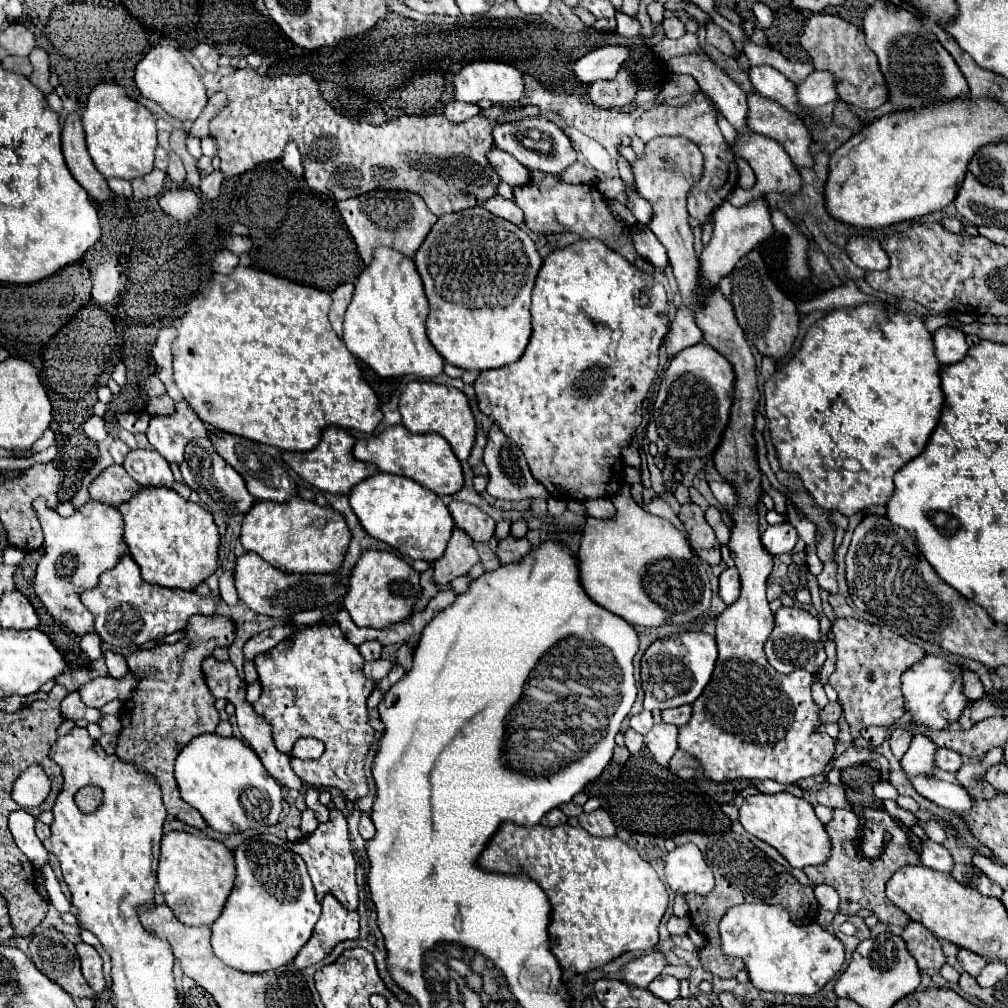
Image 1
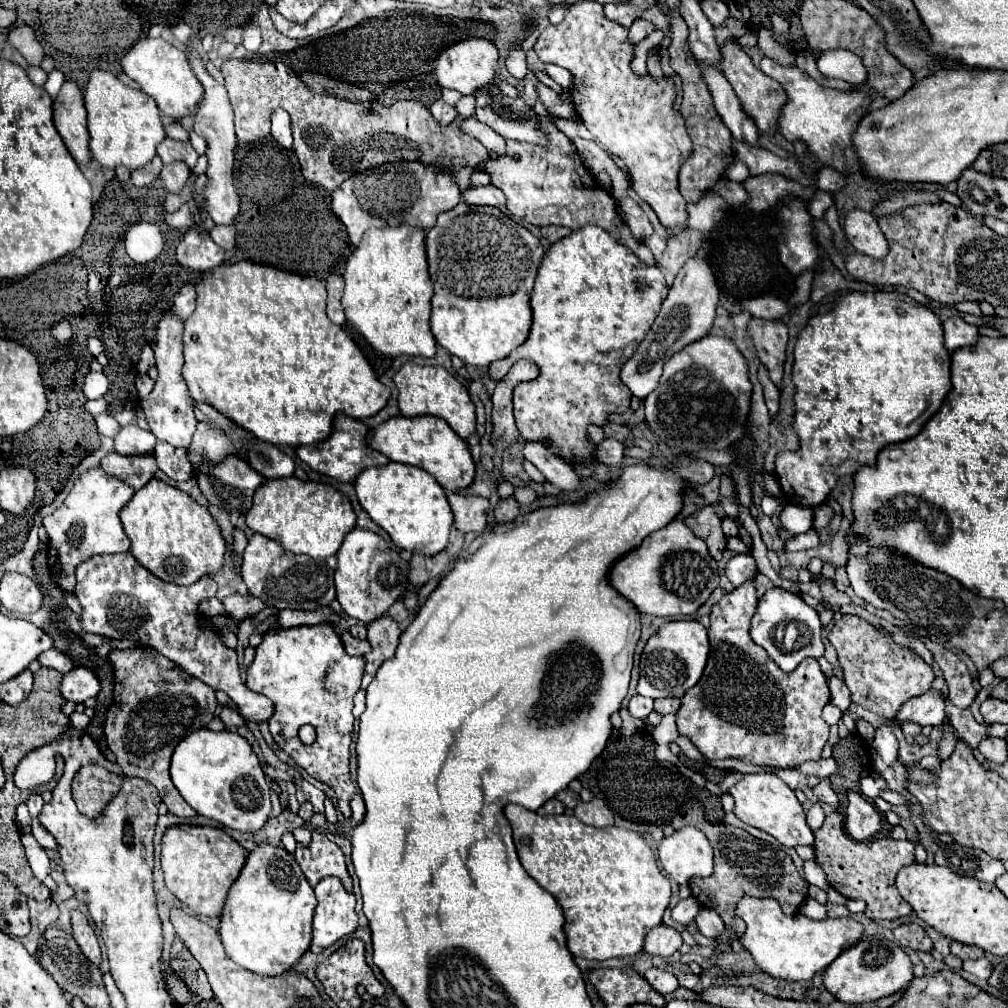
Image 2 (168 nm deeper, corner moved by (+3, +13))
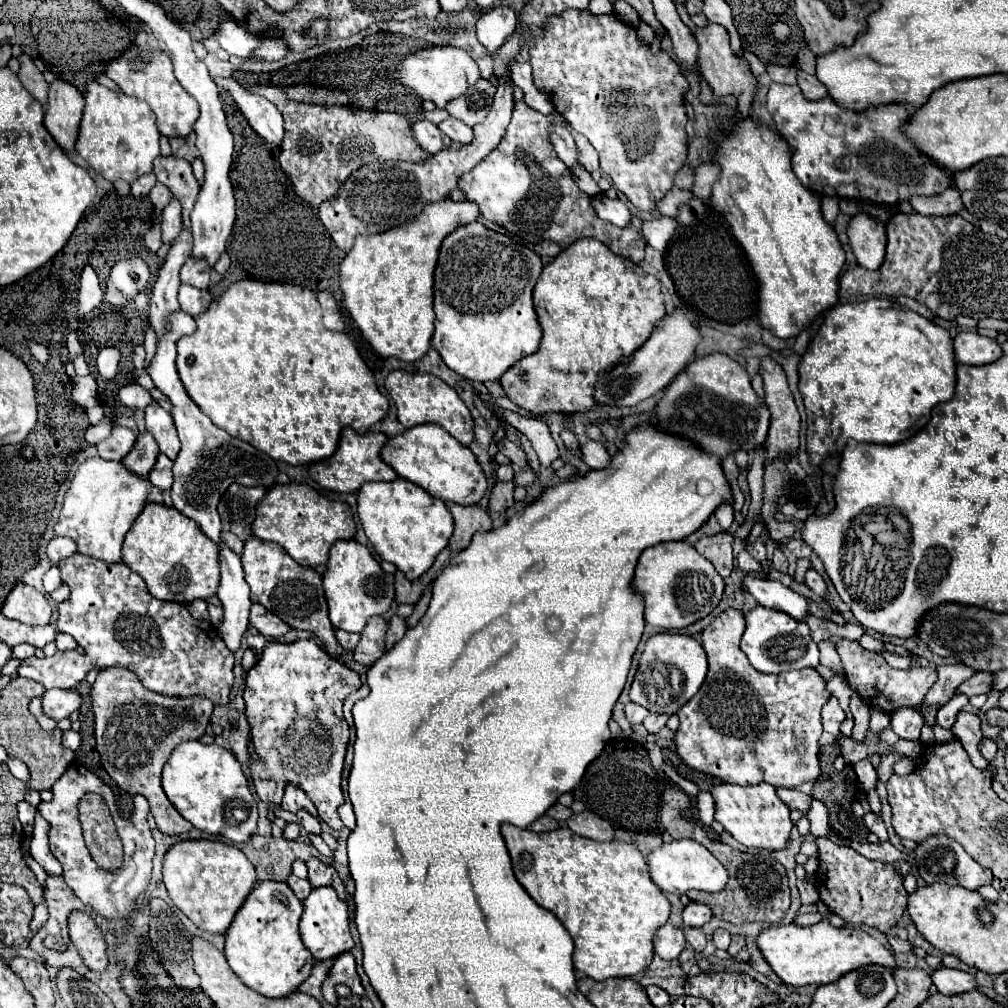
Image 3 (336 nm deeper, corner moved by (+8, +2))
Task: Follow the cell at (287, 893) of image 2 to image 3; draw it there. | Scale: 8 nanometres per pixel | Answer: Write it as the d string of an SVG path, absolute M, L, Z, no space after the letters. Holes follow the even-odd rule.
M258 881L252 887L248 899L242 903L224 935L226 961L250 989L276 999L296 991L298 985L308 979L314 959L300 939L300 915L302 901L294 895L288 883Z

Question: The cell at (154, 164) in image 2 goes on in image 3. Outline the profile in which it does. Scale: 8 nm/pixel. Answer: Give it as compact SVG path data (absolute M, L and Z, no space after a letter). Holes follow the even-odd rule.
M148 173L144 177L138 177L132 183L132 195L134 197L146 197L150 193L150 189L154 187L154 183L156 183L156 175L154 173Z

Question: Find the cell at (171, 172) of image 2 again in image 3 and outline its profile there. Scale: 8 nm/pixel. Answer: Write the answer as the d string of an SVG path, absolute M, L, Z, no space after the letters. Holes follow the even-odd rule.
M172 197L172 201L164 207L164 219L162 219L162 241L170 243L178 237L180 229L182 229L182 205L176 197Z

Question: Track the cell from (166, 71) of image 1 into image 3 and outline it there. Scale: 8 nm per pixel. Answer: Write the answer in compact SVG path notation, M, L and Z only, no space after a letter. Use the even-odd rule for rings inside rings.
M128 49L106 69L106 75L120 85L120 89L136 99L146 101L158 117L158 131L166 137L186 137L192 131L192 123L198 117L198 105L188 95L172 73L172 61L160 49Z

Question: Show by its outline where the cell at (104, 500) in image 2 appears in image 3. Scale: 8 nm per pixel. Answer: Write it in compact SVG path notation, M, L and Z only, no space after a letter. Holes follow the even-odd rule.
M100 457L86 459L78 467L72 485L66 491L64 507L54 525L54 535L70 537L78 545L76 553L80 555L90 555L106 563L118 563L124 535L142 511L148 493L150 483L128 473L122 463L104 461Z

